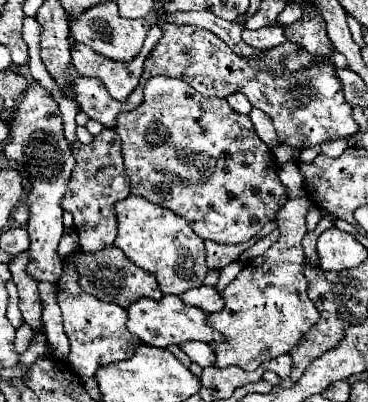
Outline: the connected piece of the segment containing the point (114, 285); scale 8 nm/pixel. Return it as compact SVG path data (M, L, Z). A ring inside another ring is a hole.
M107 246L99 252L83 252L83 250L77 250L69 256L63 258L63 264L75 264L77 268L77 274L79 274L79 286L83 288L83 292L99 298L99 300L105 300L105 302L111 302L111 304L117 304L121 308L129 308L129 304L137 302L139 298L153 298L153 300L161 300L163 294L157 286L157 280L141 270L139 266L135 266L131 260L127 260L127 256L123 254L123 250L119 250L117 246Z

